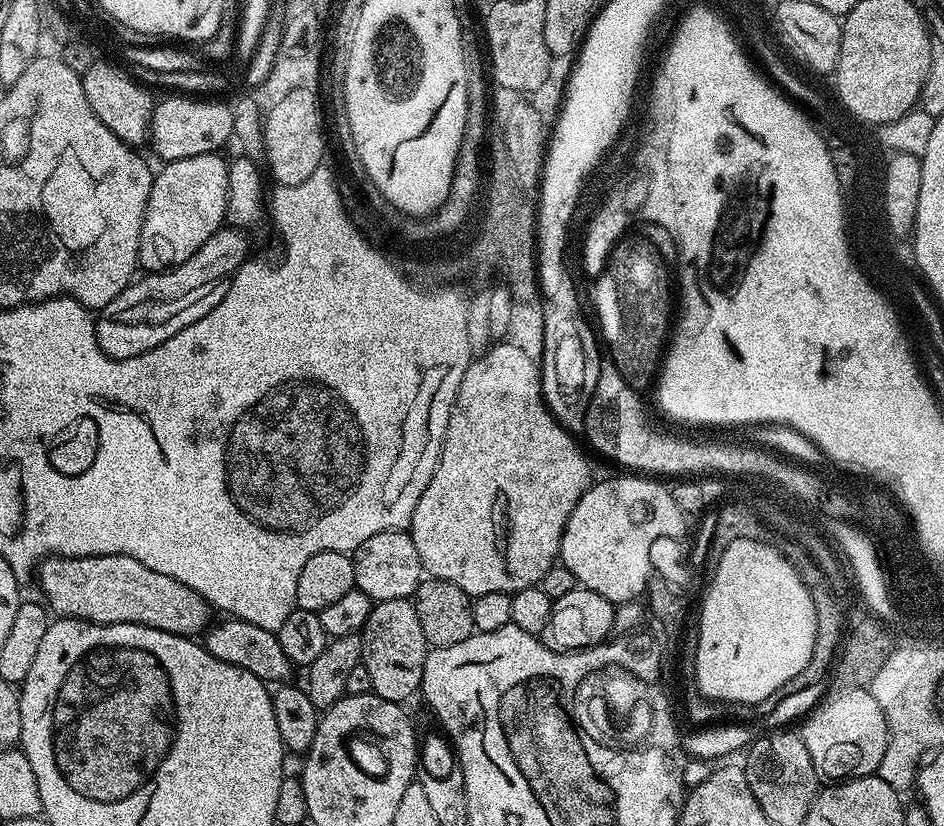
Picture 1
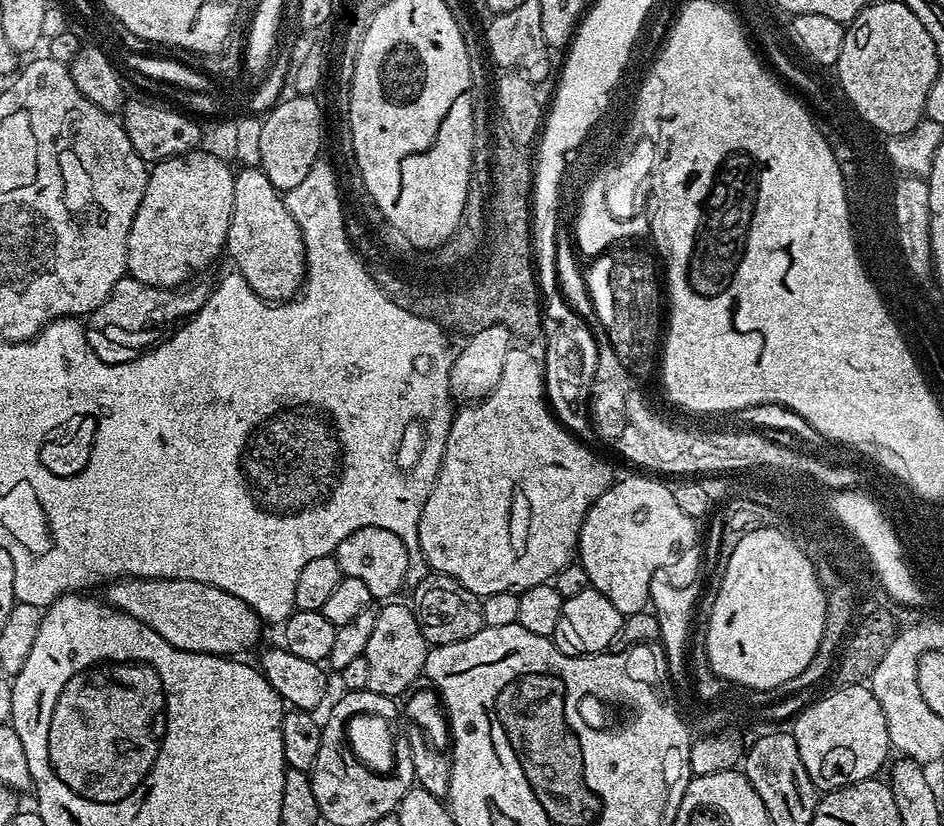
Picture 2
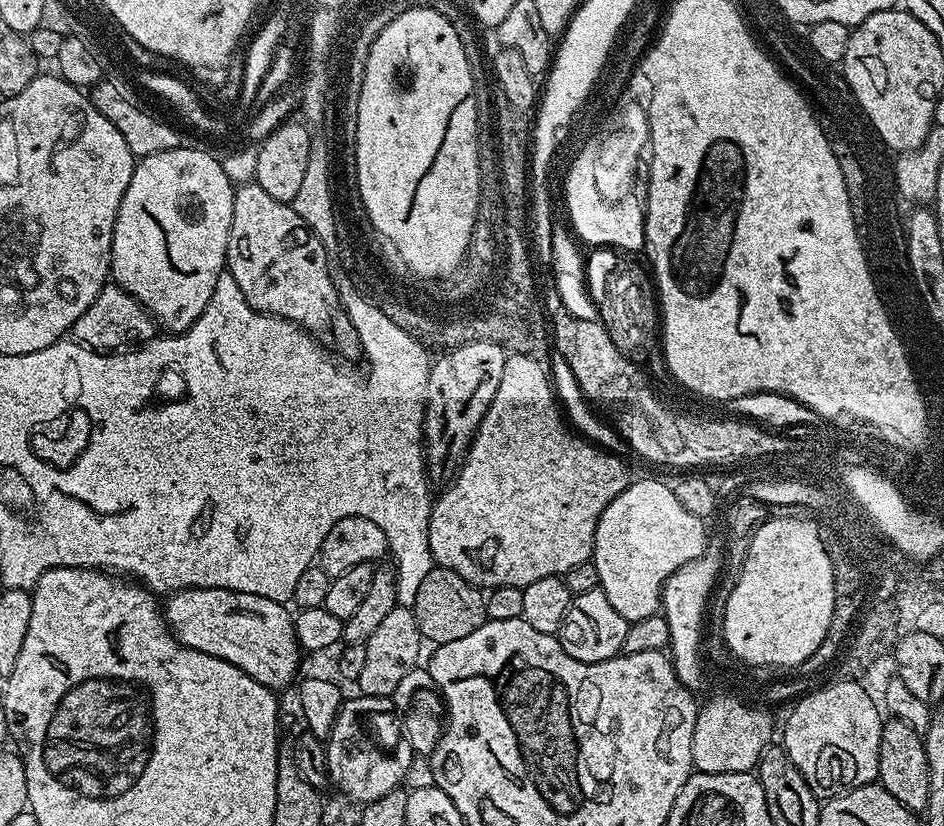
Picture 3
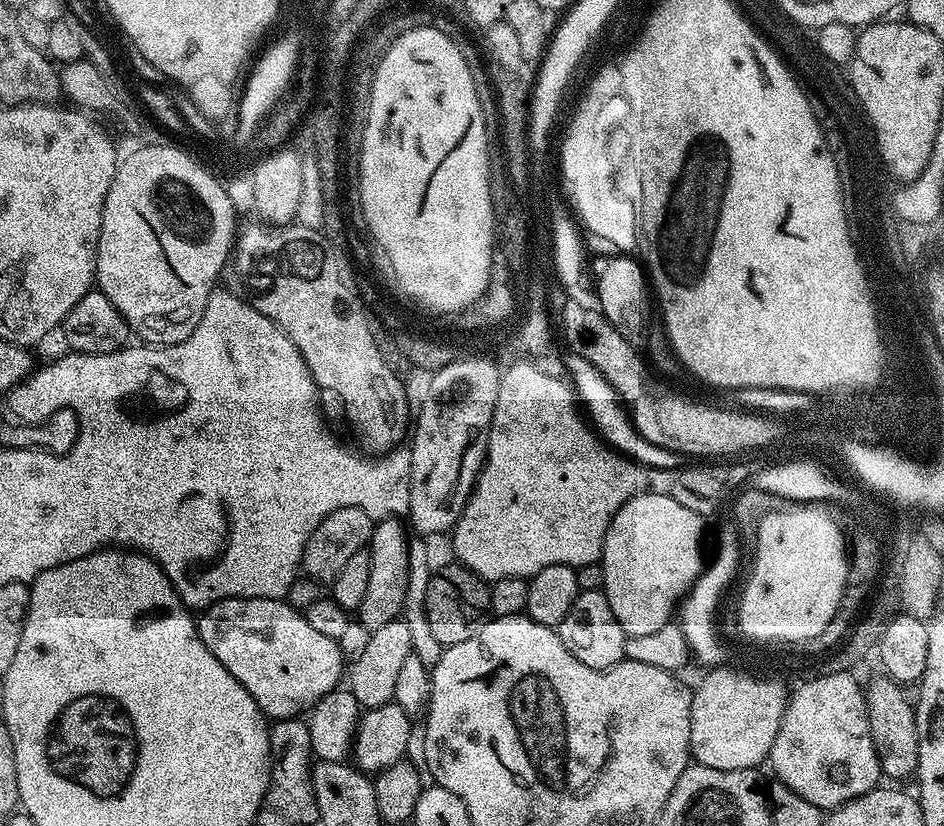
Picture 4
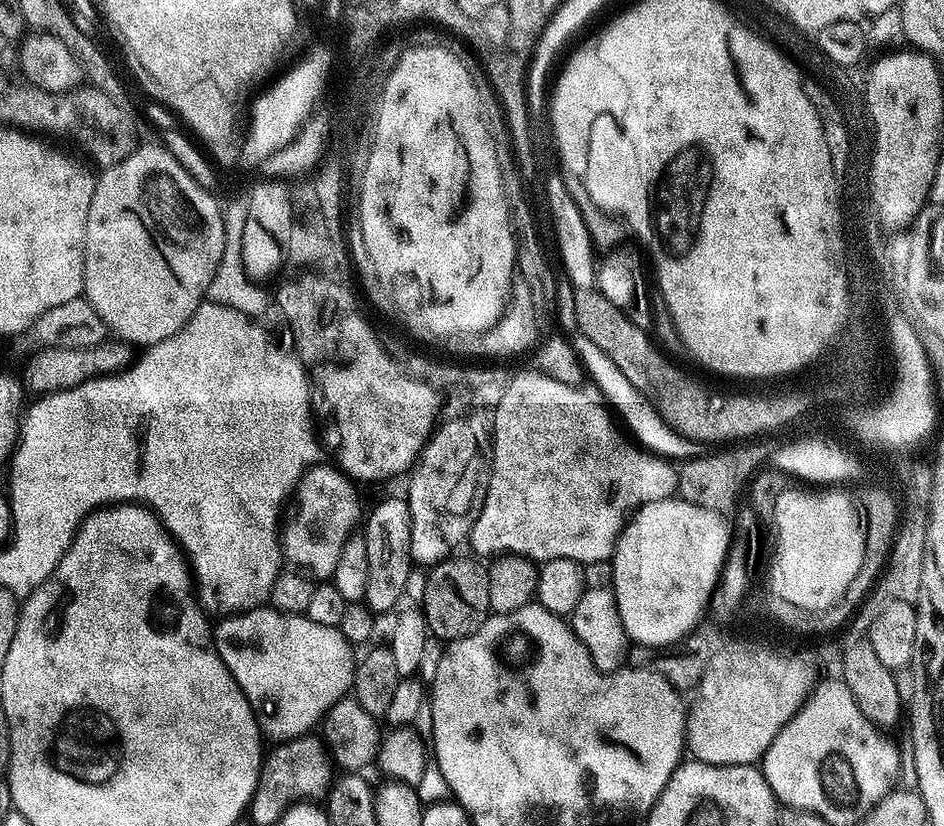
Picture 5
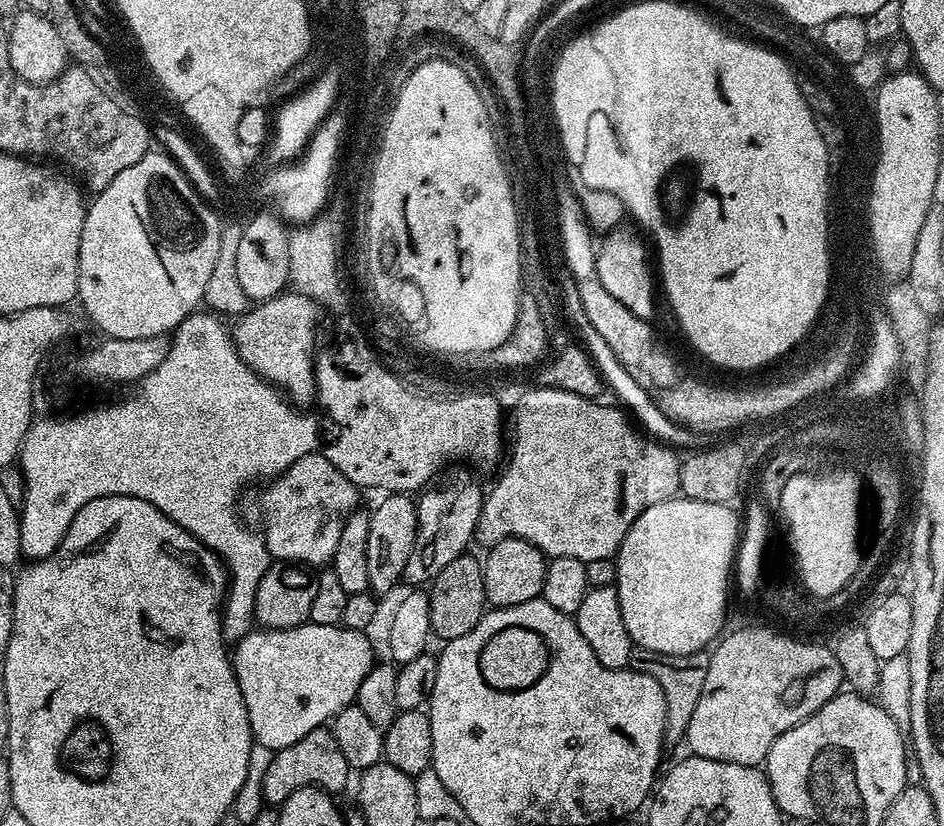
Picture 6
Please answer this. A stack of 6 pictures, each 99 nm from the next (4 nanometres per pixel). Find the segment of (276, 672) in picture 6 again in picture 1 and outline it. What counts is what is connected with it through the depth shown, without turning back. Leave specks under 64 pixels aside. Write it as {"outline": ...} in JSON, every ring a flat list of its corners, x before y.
{"outline":[[50,556,40,561,39,576,43,599,60,618,88,620,91,624,145,624,154,626,154,630,193,638,210,624,210,605,190,586,182,586,182,582,166,578,166,574,158,574,158,570,150,570,150,566,142,566,142,562,129,556]]}

